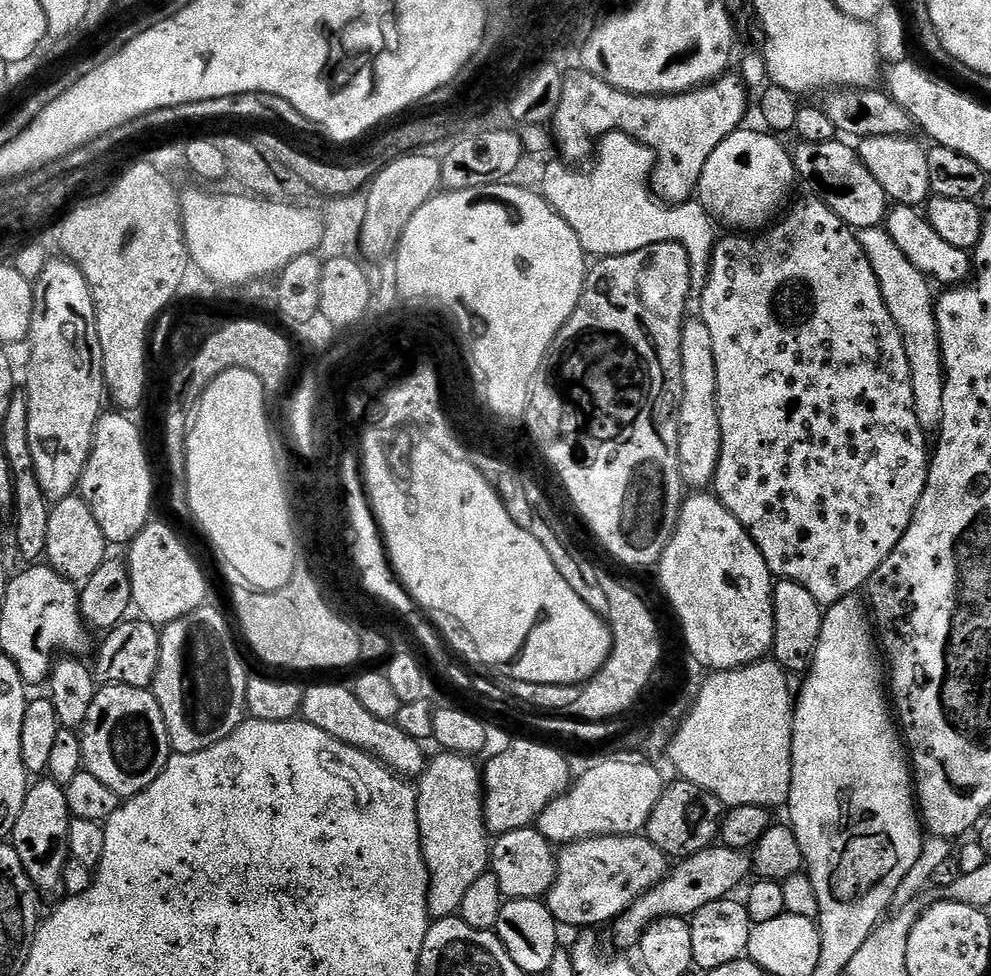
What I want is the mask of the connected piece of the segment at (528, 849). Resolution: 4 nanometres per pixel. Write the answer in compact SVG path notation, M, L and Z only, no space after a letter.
M535 826L501 832L490 844L490 871L498 878L498 886L505 898L539 900L547 897L556 880L557 855L554 845Z

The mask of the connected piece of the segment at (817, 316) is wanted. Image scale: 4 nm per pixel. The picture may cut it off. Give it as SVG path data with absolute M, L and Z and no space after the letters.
M819 198L800 200L788 210L771 226L755 234L730 234L734 236L717 239L708 266L708 281L698 297L698 316L710 330L714 342L714 370L718 370L716 401L722 442L714 495L726 510L730 510L730 514L734 514L734 518L738 518L738 522L742 522L762 558L766 558L766 566L773 577L802 586L820 605L827 606L859 593L874 570L878 570L894 546L898 546L902 534L906 534L928 481L930 440L914 414L909 359L906 358L902 336L883 301L878 278L859 245L855 231Z

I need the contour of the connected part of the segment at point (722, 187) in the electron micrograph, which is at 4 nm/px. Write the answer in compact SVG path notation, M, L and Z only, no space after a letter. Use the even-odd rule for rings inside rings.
M739 128L715 147L703 166L697 188L698 202L715 221L720 221L734 230L754 232L763 229L783 209L782 204L789 198L794 182L797 183L796 166L791 153L777 141L775 135L767 131Z

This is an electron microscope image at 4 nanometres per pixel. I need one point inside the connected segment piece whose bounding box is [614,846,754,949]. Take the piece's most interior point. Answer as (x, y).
(711, 875)

